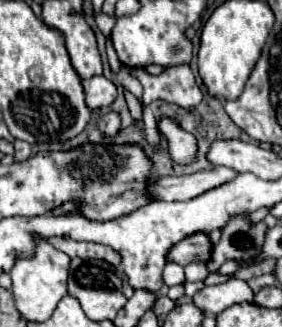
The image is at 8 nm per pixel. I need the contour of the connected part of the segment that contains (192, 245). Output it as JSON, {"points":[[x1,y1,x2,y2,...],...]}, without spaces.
{"points":[[195,233,169,251,169,261,187,265,191,261,207,261,211,255,211,241,203,233]]}

